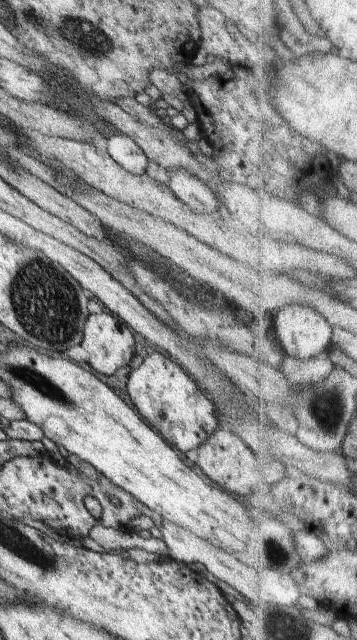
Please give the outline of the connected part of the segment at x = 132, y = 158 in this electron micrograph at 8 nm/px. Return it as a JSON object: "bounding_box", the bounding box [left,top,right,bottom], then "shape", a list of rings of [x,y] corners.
{"bounding_box":[106,132,150,175],"shape":[[[111,132],[107,136],[106,151],[113,162],[122,166],[128,172],[132,172],[134,175],[145,175],[150,160],[132,138],[123,133]]]}

